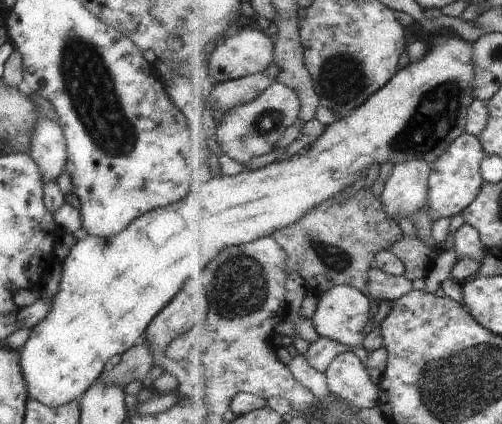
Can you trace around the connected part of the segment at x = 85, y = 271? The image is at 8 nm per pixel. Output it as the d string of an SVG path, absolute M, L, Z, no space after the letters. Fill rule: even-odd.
M454 31L430 36L429 41L431 43L424 58L415 63L410 62L408 66L397 71L395 76L391 78L391 81L383 89L373 94L359 109L325 127L324 132L316 140L313 139L312 143L307 148L304 148L304 150L300 150L287 159L274 161L258 169L230 169L224 174L211 176L206 185L202 182L191 184L188 192L180 200L170 203L166 207L147 210L144 214L137 216L132 222L129 222L128 226L125 226L120 232L112 236L102 238L87 234L84 238L77 240L62 262L58 290L52 298L50 310L48 310L40 322L37 322L30 329L30 336L18 350L19 367L25 382L28 398L37 400L49 407L57 407L80 398L81 394L95 382L95 378L101 373L102 366L106 364L106 360L113 356L121 355L125 350L128 350L128 348L138 342L150 320L172 300L172 297L182 288L184 281L190 278L190 276L195 276L196 273L206 273L210 262L226 247L251 243L256 239L270 236L277 230L292 226L318 205L333 199L345 189L351 188L360 178L371 179L379 166L386 164L386 162L390 162L394 166L416 160L423 160L430 164L430 166L438 162L440 157L443 157L444 153L451 148L454 141L467 132L468 111L470 105L476 100L473 94L473 82L475 81L476 72L475 58L473 57L474 43L468 42L467 39Z

